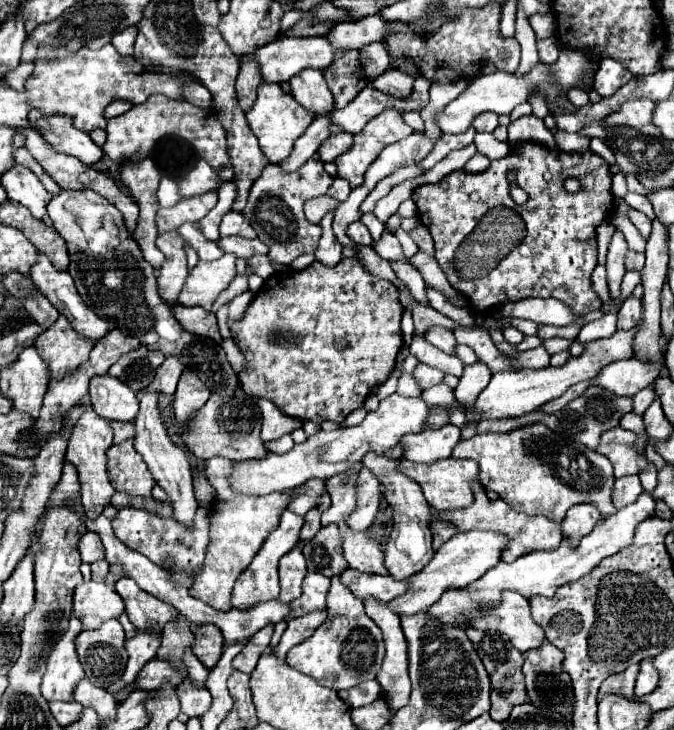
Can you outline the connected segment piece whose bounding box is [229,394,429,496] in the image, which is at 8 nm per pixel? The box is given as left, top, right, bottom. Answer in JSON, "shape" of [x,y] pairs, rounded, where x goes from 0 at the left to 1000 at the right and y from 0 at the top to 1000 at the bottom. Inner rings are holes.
{"shape":[[[580,540],[571,548],[565,548],[562,559],[556,564],[547,564],[545,573],[524,586],[500,586],[494,592],[473,589],[467,597],[458,597],[455,605],[438,608],[426,622],[405,622],[399,619],[396,627],[387,630],[366,630],[346,636],[346,647],[340,652],[343,668],[358,677],[375,677],[390,679],[402,674],[420,674],[435,671],[438,666],[447,666],[450,660],[461,655],[479,655],[488,658],[491,652],[503,649],[503,644],[515,644],[521,633],[533,633],[545,619],[571,622],[577,614],[589,611],[592,600],[598,595],[616,595],[628,589],[628,578],[634,573],[636,556],[628,551],[628,545],[601,545],[592,540]],[[479,614],[479,622],[470,619]]]}

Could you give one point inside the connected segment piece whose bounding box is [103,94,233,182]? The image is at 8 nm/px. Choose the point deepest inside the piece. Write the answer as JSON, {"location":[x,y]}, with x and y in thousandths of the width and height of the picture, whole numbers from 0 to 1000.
{"location":[200,181]}

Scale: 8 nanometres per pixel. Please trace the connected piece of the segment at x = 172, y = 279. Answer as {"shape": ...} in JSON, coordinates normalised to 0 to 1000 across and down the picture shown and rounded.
{"shape":[[[254,315],[248,321],[233,323],[233,337],[245,348],[245,362],[233,378],[236,403],[248,416],[260,416],[263,405],[274,389],[274,381],[280,375],[272,332],[266,332],[266,321],[260,321]]]}

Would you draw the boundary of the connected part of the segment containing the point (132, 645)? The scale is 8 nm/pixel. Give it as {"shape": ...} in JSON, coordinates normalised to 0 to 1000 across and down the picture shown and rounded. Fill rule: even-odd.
{"shape":[[[206,863],[200,874],[185,879],[191,904],[188,904],[188,915],[182,923],[182,937],[191,940],[200,934],[206,915],[212,915],[224,901],[230,901],[233,888],[236,888],[236,871],[230,866],[218,866],[218,863]]]}

